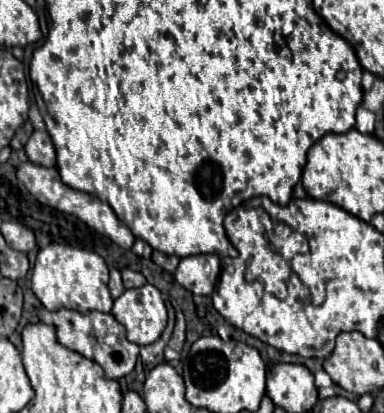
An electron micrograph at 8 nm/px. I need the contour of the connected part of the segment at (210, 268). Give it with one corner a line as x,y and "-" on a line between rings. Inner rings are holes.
216,254
186,256
176,270
176,282
192,294
210,296
220,276
220,258

